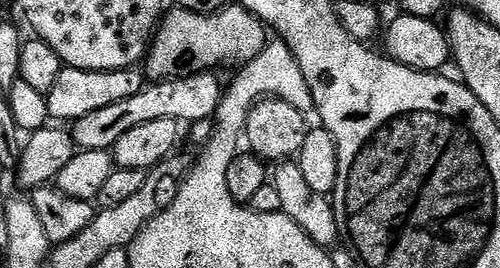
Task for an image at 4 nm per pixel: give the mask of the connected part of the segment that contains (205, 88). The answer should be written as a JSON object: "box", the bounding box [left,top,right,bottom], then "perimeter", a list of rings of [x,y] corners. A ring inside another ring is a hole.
{"box":[71,72,223,151],"perimeter":[[[206,72],[142,85],[135,96],[127,96],[127,100],[119,100],[119,104],[99,108],[72,123],[71,133],[76,149],[112,151],[119,136],[131,132],[131,128],[139,128],[139,124],[147,124],[147,120],[175,120],[178,124],[210,121],[217,113],[217,105],[223,93],[223,82],[217,76],[216,73]]]}

